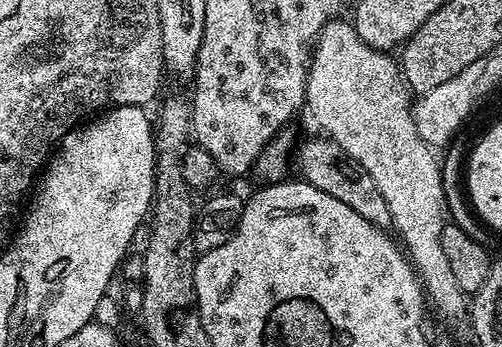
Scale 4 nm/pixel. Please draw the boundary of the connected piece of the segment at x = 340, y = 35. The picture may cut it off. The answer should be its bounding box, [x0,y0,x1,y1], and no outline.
[306,19,469,329]

